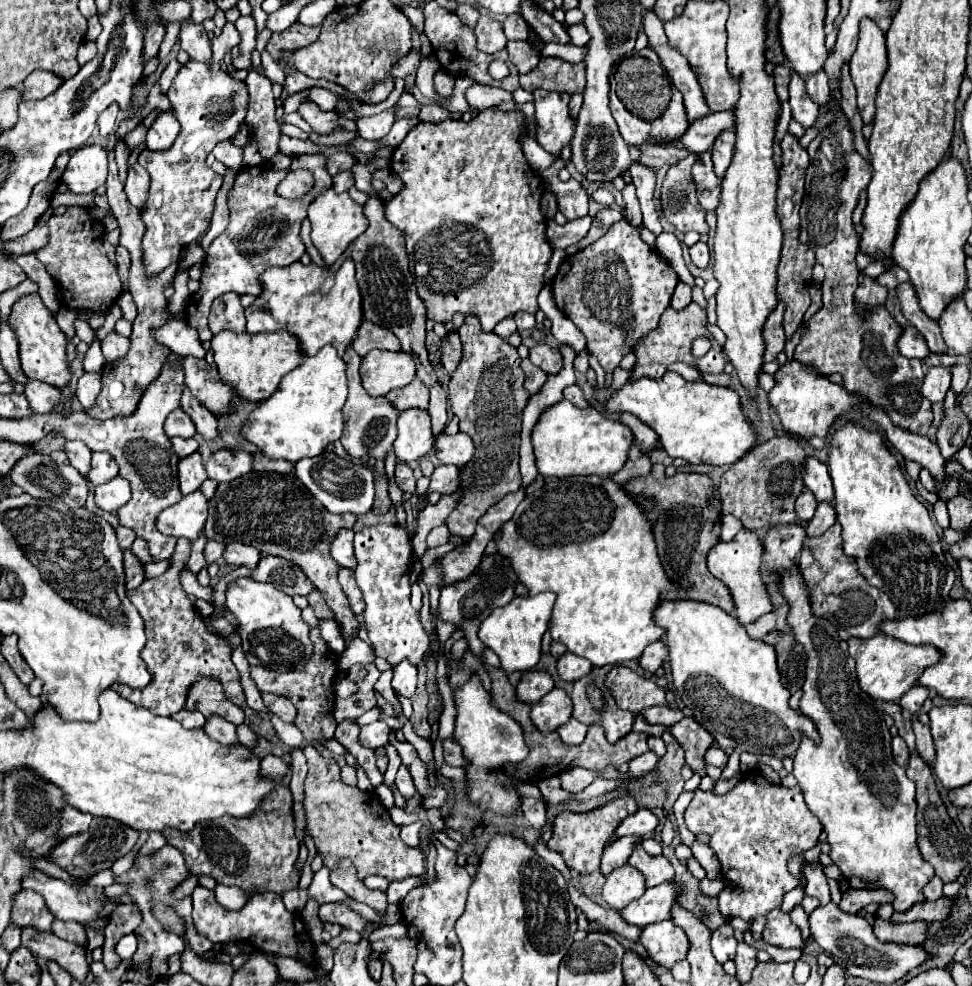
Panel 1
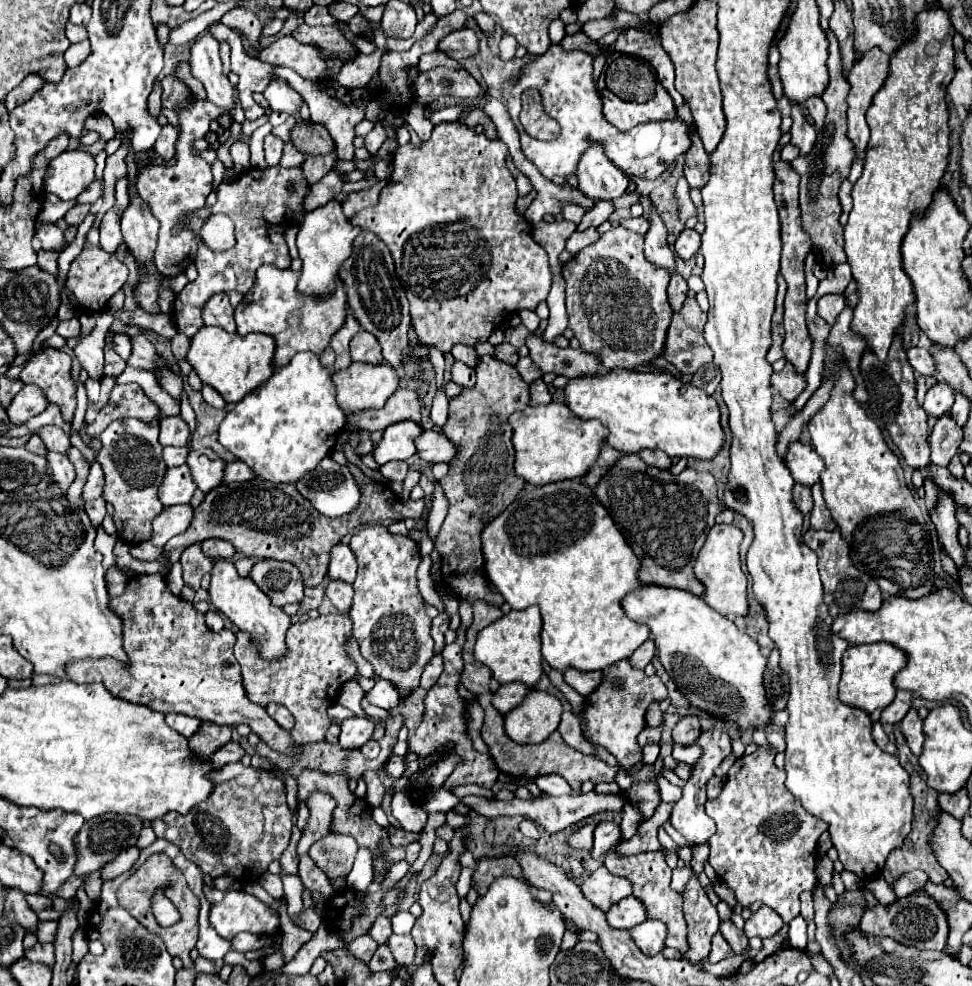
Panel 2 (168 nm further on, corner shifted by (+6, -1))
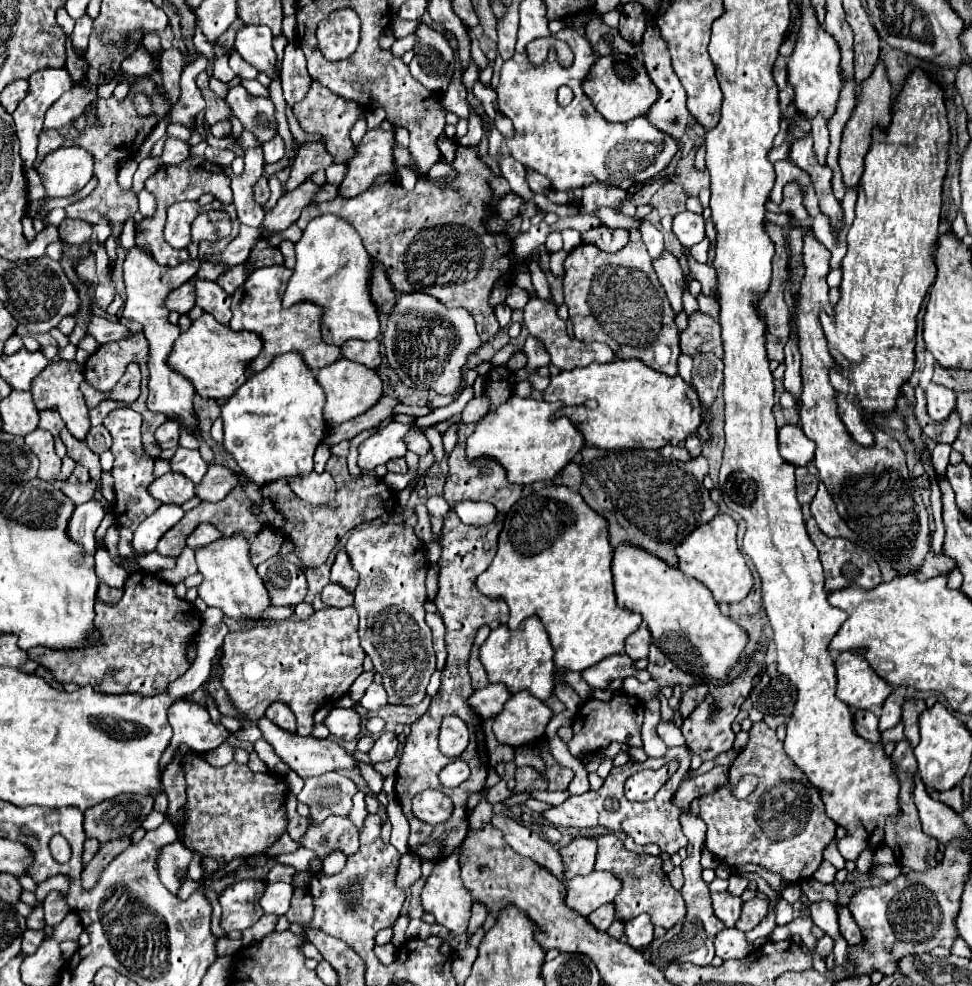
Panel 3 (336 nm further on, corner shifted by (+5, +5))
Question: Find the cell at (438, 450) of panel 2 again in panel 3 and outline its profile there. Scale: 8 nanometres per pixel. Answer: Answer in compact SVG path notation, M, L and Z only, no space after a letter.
M410 431L410 435L406 435L406 447L408 447L408 451L412 451L420 457L430 451L430 443L424 437L424 433L420 433L420 431Z

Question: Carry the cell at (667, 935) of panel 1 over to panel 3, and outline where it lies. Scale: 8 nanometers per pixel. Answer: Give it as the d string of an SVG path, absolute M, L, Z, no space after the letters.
M646 913L630 919L628 923L624 923L624 929L626 929L628 945L632 945L634 949L640 949L640 947L644 947L644 945L650 945L650 941L654 939L654 937L652 937L654 925L652 925L650 915L646 915Z

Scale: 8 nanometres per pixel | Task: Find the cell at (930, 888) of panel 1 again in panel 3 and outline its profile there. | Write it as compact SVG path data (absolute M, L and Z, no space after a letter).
M880 865L870 873L884 879L884 881L894 881L898 875L902 875L902 867L900 865Z

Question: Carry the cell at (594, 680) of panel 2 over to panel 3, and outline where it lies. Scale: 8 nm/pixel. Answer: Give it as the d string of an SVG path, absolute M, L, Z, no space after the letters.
M612 655L604 659L602 663L596 663L594 667L582 671L582 679L596 689L606 689L606 685L614 679L625 679L635 676L641 683L651 679L647 670L637 670L632 667L632 661L626 655Z

